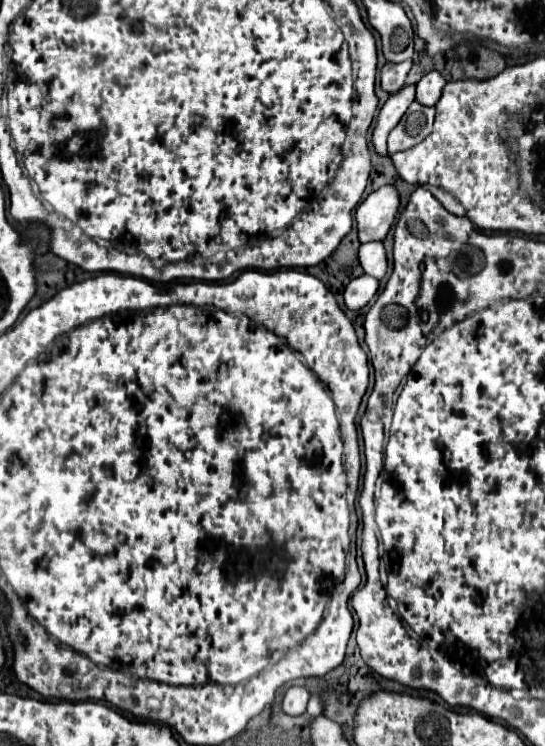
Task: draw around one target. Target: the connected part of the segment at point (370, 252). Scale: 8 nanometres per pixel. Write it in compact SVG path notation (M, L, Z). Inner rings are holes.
M373 241L373 243L365 243L359 247L359 263L363 267L363 271L375 279L383 279L383 275L387 273L387 257L385 257L385 249L381 241Z

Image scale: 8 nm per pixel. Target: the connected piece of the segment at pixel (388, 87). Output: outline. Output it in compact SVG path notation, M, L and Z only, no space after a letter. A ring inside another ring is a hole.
M405 61L405 63L387 63L383 69L381 69L381 87L383 91L387 93L397 93L403 83L405 83L405 77L411 69L411 61Z

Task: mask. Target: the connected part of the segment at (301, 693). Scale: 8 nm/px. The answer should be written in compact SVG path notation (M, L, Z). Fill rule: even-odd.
M289 687L283 697L281 709L287 715L303 715L307 709L307 701L309 701L309 691L305 687Z

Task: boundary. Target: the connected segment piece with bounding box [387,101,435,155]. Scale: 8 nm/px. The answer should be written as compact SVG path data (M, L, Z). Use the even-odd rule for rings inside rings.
M417 101L411 103L407 113L401 117L399 125L389 133L389 141L387 141L389 155L411 149L413 145L421 143L431 133L433 117L435 117L433 107L423 107Z

